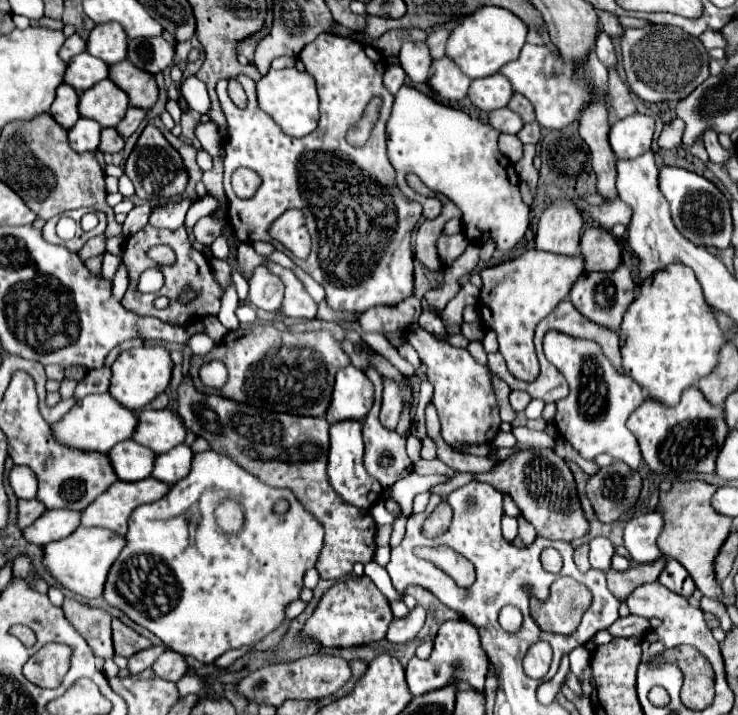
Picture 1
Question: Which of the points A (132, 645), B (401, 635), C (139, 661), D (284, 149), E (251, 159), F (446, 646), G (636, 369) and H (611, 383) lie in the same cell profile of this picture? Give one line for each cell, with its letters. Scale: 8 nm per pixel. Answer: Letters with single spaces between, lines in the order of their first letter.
A
B
C
D E
F
G
H

